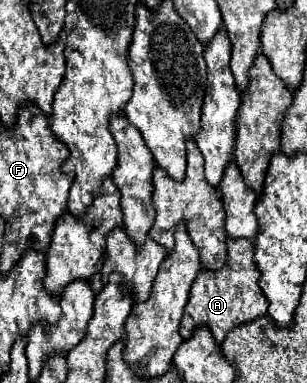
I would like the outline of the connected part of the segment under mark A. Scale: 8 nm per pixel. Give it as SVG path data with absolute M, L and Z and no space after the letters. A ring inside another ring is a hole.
M229 238L227 254L229 254L227 264L219 272L201 270L195 284L191 286L189 302L185 306L185 314L183 314L181 328L179 328L179 334L183 340L189 340L191 334L195 332L195 328L207 326L211 330L217 346L221 346L221 342L225 340L229 330L233 330L239 324L253 322L267 314L269 302L259 288L261 272L253 260L253 254L255 254L253 242L245 242L245 238L241 238L241 240Z

